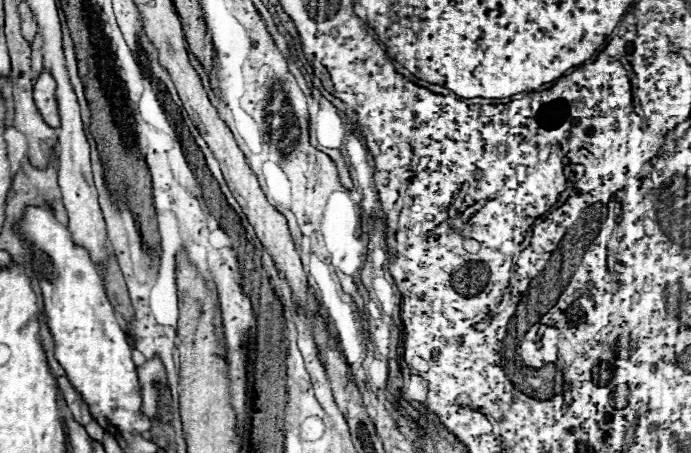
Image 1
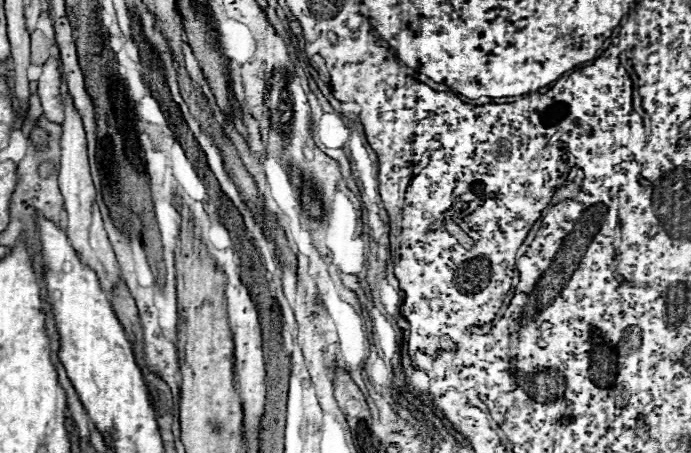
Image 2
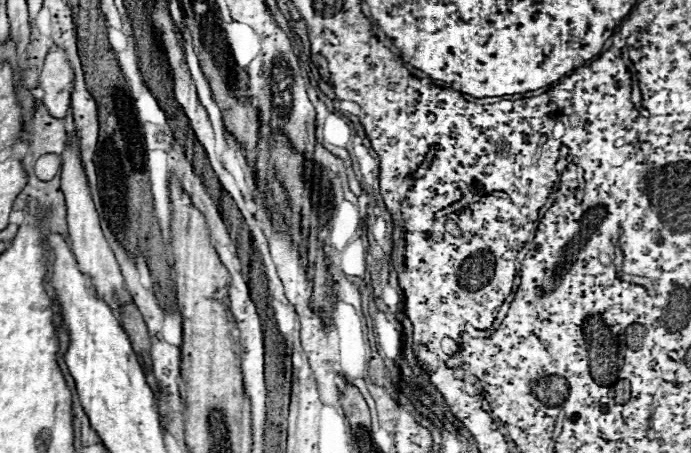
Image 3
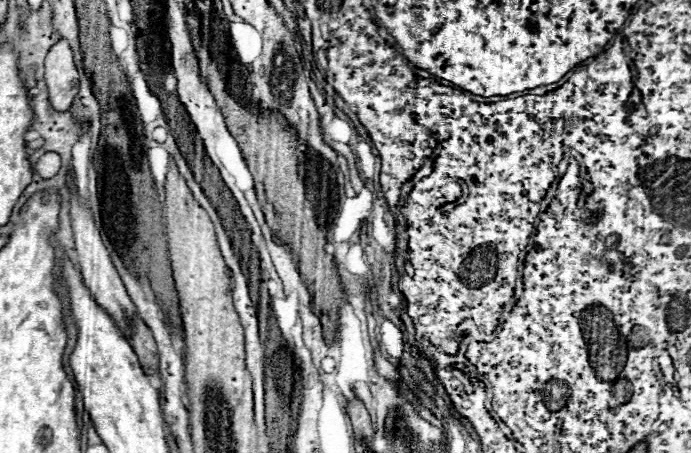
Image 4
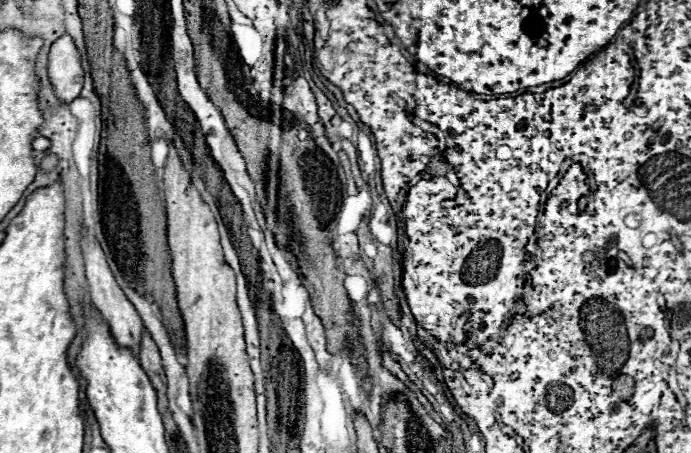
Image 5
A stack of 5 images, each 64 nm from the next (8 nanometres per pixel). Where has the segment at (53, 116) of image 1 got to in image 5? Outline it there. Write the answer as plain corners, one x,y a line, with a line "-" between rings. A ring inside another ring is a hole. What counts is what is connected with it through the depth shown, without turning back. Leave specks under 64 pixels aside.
64,34
60,36
48,54
48,78
60,104
70,104
82,90
84,70
74,40

